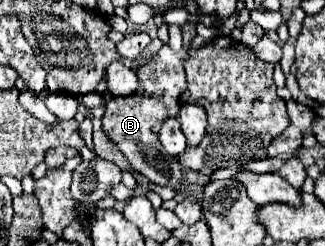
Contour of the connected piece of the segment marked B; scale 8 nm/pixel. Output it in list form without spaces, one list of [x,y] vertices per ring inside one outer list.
[[[164,46],[156,60],[150,64],[144,64],[136,68],[138,74],[138,90],[136,94],[130,94],[130,98],[110,98],[104,104],[104,116],[102,116],[102,130],[106,136],[118,146],[118,150],[128,158],[132,168],[152,180],[160,186],[170,186],[178,190],[178,182],[182,178],[180,164],[176,164],[174,158],[166,156],[158,136],[154,134],[152,126],[158,122],[164,122],[166,118],[174,118],[178,114],[178,100],[182,92],[186,90],[186,78],[184,78],[184,52],[172,52],[168,46]]]

